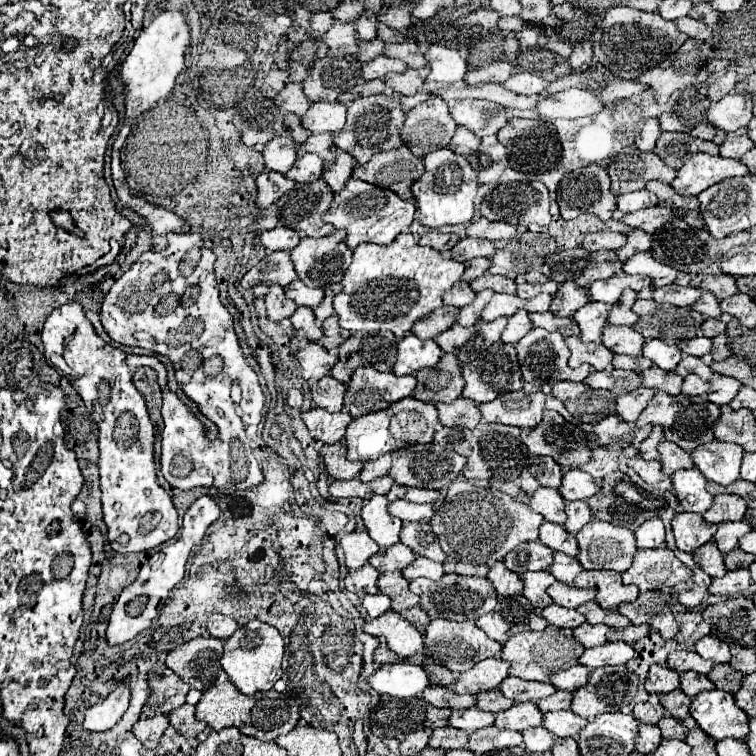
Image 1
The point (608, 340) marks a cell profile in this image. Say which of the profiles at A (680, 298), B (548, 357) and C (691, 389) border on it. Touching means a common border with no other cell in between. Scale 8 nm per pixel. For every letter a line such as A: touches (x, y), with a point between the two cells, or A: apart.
A: apart
B: apart
C: apart

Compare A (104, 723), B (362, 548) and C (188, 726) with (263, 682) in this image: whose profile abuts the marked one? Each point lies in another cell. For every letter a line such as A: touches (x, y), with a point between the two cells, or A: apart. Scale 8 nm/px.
A: apart
B: apart
C: apart

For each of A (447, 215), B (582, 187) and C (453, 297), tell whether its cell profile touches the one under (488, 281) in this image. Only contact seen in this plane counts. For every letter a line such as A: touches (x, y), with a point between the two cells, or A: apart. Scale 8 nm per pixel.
A: apart
B: apart
C: touches (471, 288)

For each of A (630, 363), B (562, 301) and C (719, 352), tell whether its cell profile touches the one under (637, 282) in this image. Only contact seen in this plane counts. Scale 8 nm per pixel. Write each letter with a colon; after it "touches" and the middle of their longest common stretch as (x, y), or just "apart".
A: apart
B: touches (588, 293)
C: apart

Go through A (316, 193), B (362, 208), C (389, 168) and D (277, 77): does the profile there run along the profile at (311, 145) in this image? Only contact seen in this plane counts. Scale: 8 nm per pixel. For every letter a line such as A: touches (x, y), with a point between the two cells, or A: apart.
A: apart
B: apart
C: apart
D: apart

